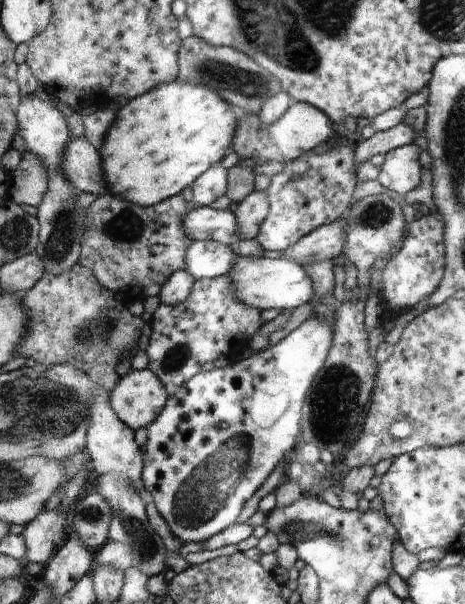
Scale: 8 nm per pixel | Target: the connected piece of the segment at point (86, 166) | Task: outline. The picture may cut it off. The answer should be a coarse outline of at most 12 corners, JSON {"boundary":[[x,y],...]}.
{"boundary":[[68,142],[62,170],[72,186],[99,196],[106,190],[97,148]]}

